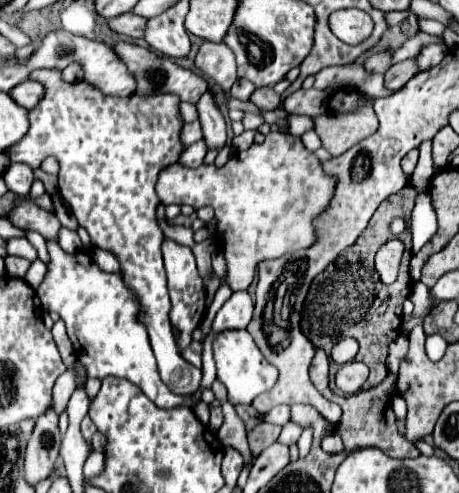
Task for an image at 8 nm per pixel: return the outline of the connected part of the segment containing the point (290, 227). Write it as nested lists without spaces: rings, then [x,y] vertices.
[[[269,133],[265,141],[253,143],[249,149],[235,153],[223,167],[211,165],[199,165],[195,169],[189,169],[181,163],[169,165],[161,171],[157,181],[157,195],[163,201],[163,205],[191,205],[195,209],[199,207],[213,207],[215,219],[217,219],[217,241],[223,249],[225,263],[227,263],[227,275],[225,281],[231,287],[231,291],[247,289],[253,283],[253,277],[257,273],[257,265],[267,259],[277,259],[287,253],[295,253],[299,249],[309,249],[315,245],[315,217],[319,217],[323,211],[327,211],[327,205],[331,203],[331,197],[335,193],[337,177],[323,171],[321,161],[315,157],[315,153],[309,153],[305,145],[301,143],[301,137],[295,137],[291,133]]]

